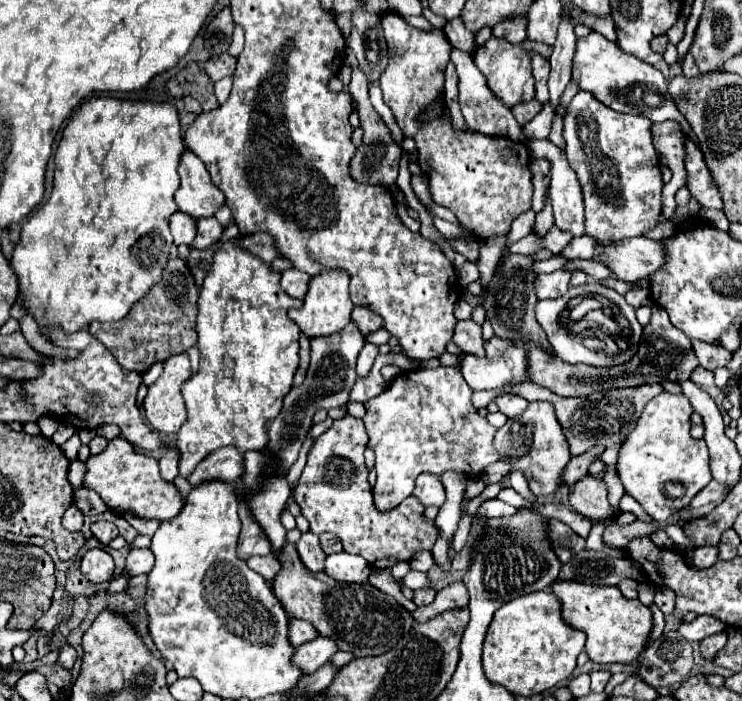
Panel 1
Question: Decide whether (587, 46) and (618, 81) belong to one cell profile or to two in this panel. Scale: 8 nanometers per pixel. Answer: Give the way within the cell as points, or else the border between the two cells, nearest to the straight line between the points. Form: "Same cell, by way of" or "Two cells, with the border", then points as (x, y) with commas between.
Same cell, by way of (598, 72), (620, 79)

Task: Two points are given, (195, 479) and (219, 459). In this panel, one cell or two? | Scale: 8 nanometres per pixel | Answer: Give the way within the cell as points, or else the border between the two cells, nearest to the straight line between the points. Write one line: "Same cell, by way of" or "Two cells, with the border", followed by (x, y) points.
Same cell, by way of (204, 464)

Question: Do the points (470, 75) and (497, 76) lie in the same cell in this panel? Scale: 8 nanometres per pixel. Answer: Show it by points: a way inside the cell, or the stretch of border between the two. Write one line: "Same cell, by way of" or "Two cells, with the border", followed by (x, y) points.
Two cells, with the border (473, 56), (478, 70), (487, 78), (489, 89), (511, 109)

